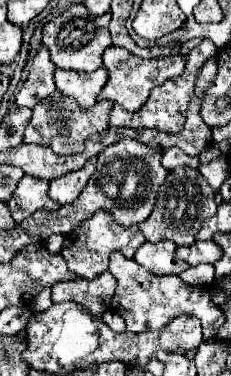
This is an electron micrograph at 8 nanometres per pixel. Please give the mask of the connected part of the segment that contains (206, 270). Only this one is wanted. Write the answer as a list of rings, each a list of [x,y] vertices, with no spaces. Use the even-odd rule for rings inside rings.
[[[196,265],[186,269],[184,273],[180,273],[180,277],[188,283],[188,285],[202,285],[208,287],[214,281],[214,266],[213,265]]]

